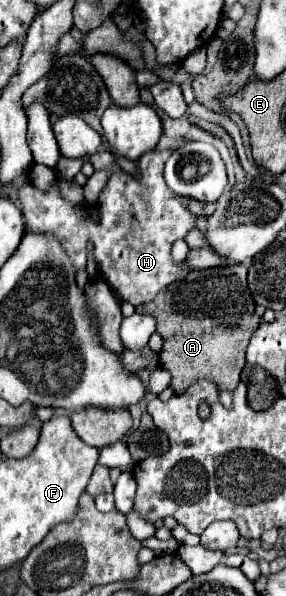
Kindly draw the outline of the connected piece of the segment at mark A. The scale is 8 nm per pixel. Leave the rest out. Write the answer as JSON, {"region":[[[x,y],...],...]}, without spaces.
{"region":[[[246,265],[196,269],[186,279],[164,287],[150,303],[136,307],[138,313],[156,317],[156,331],[164,339],[160,367],[172,373],[170,387],[176,395],[186,393],[190,385],[204,377],[214,379],[220,391],[232,391],[240,383],[248,341],[260,325],[248,291],[246,271]]]}

